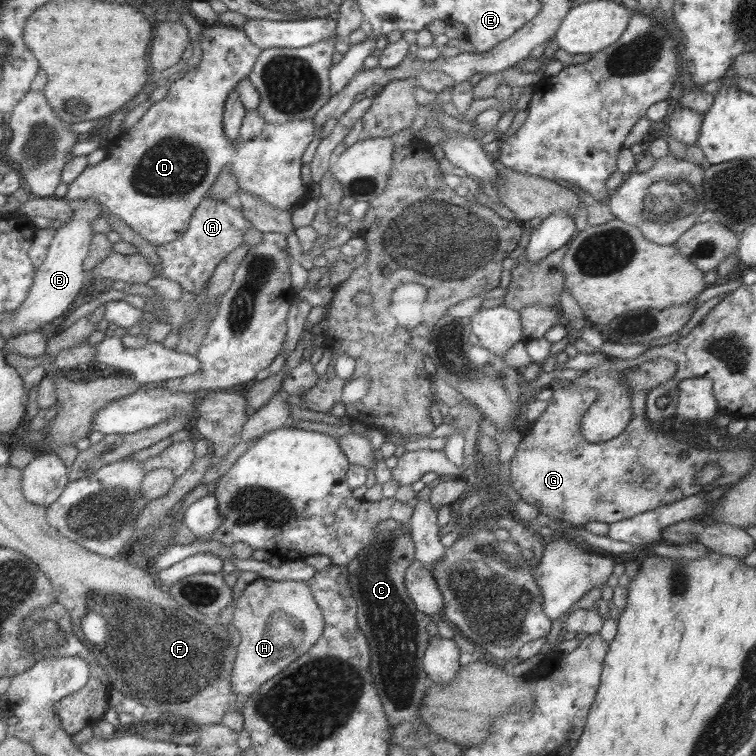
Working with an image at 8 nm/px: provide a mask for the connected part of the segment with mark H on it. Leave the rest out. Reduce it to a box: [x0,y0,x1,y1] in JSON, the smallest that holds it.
[229,577,324,698]

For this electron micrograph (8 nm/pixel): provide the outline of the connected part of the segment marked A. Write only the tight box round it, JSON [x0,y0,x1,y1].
[156,197,250,295]

